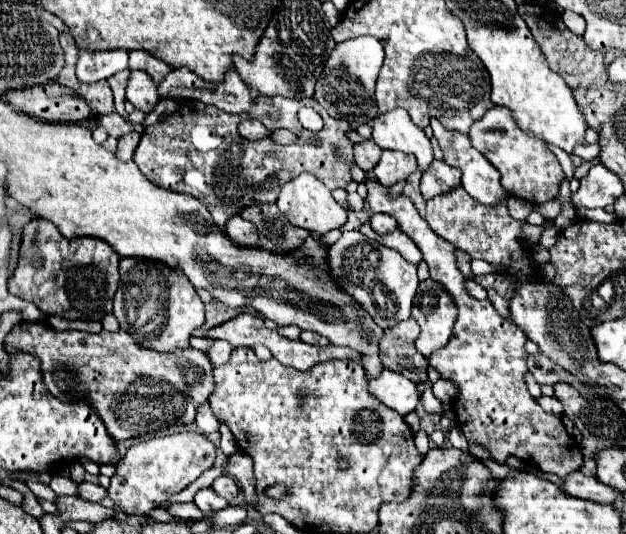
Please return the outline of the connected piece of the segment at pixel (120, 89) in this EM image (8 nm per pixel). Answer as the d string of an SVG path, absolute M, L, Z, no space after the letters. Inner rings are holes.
M122 70L122 72L116 72L114 76L108 78L108 84L112 88L112 94L114 94L114 110L128 118L126 110L124 110L124 102L126 102L126 82L128 82L128 70Z

